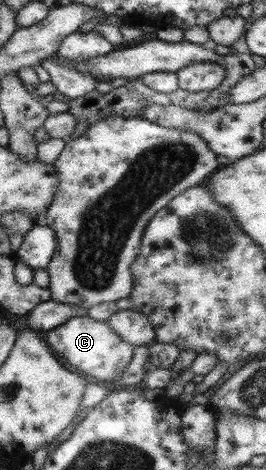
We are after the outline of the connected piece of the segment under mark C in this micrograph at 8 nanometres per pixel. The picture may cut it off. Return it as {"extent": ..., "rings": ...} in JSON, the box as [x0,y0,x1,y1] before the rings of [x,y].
{"extent":[43,315,133,387],"rings":[[[87,315],[67,319],[45,332],[43,338],[54,353],[60,353],[78,371],[110,387],[115,387],[116,379],[124,373],[132,357],[133,345],[112,330],[108,322],[97,321]]]}

